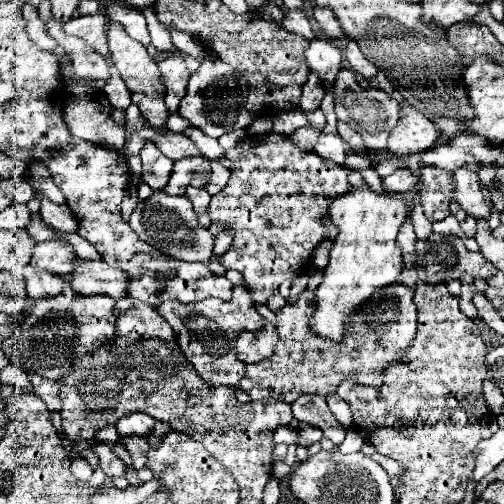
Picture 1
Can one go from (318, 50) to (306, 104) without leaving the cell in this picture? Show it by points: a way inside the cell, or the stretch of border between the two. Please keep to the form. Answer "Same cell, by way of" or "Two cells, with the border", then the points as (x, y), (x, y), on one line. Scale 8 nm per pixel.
Two cells, with the border (310, 73), (318, 75), (322, 84), (322, 89), (328, 93)

